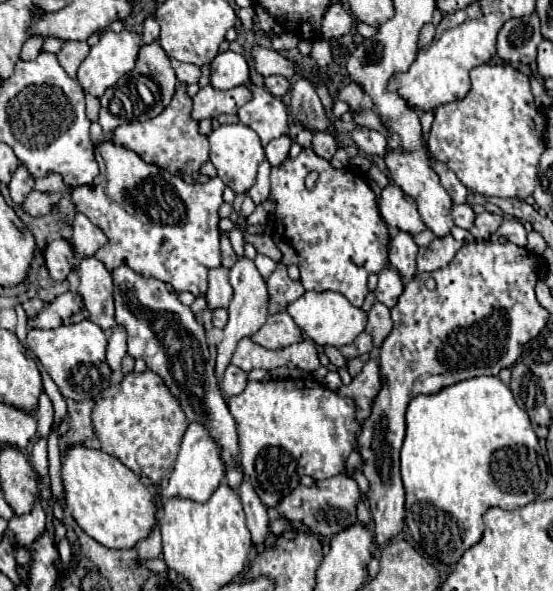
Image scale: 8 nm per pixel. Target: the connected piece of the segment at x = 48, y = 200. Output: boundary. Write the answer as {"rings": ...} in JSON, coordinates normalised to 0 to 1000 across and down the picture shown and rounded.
{"rings":[[[56,323],[56,327],[49,330],[42,350],[45,350],[45,357],[49,357],[52,364],[74,367],[74,364],[89,360],[92,350],[96,350],[99,343],[107,343],[107,337],[110,337],[110,327],[89,327],[89,323],[74,327],[74,323]]]}

